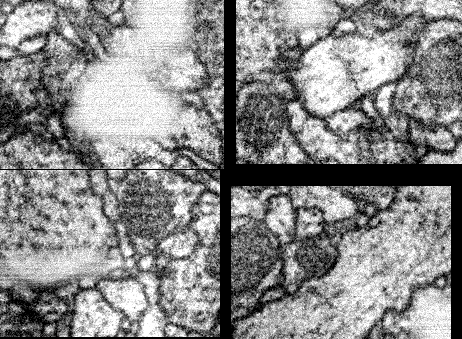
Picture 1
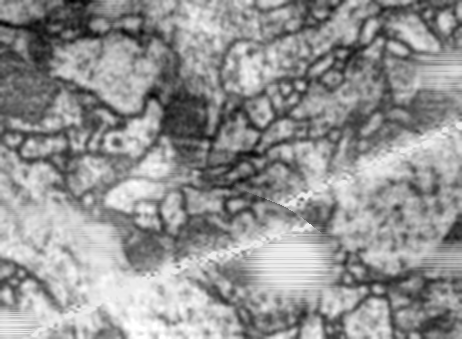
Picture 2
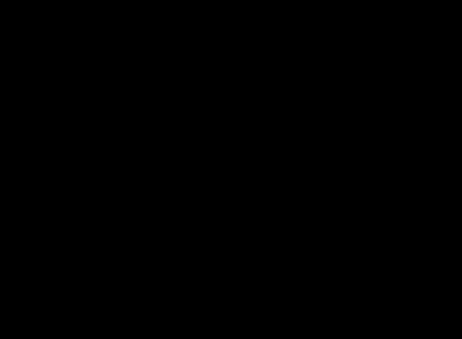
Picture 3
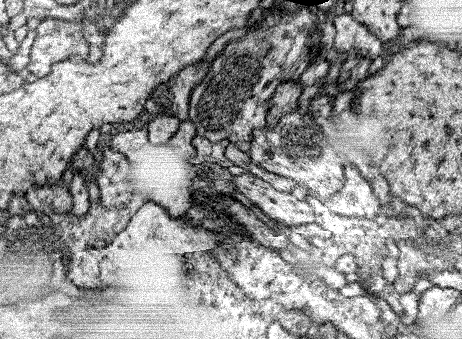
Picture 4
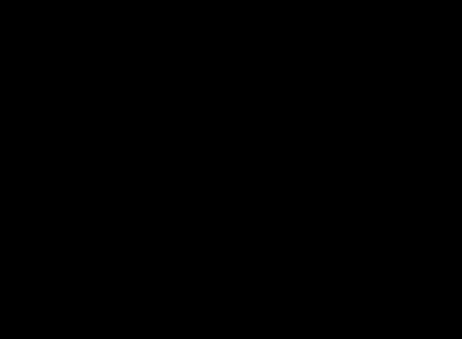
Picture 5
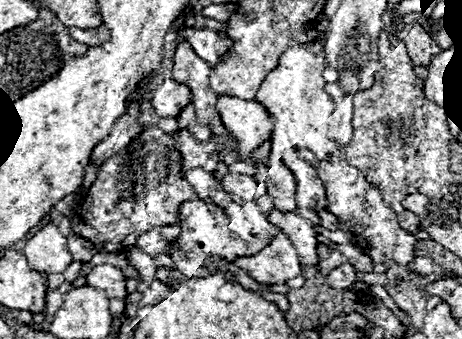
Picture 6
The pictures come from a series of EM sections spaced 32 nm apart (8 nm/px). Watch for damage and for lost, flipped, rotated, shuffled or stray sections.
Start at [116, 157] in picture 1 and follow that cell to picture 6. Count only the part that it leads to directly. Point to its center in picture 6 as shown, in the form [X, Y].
[277, 262]

